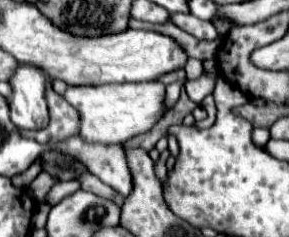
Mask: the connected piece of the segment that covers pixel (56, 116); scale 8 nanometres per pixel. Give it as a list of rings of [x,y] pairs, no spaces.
[[[52,85],[46,87],[46,103],[50,109],[50,123],[42,131],[20,130],[23,137],[32,137],[40,143],[54,143],[58,139],[66,139],[70,135],[78,133],[78,111],[52,89]]]

